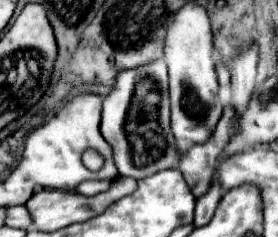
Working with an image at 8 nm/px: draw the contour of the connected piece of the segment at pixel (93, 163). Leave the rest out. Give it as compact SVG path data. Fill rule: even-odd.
M86 150L84 156L82 156L82 162L88 170L100 170L102 164L104 164L102 156L98 156L98 152L94 152L94 150Z

